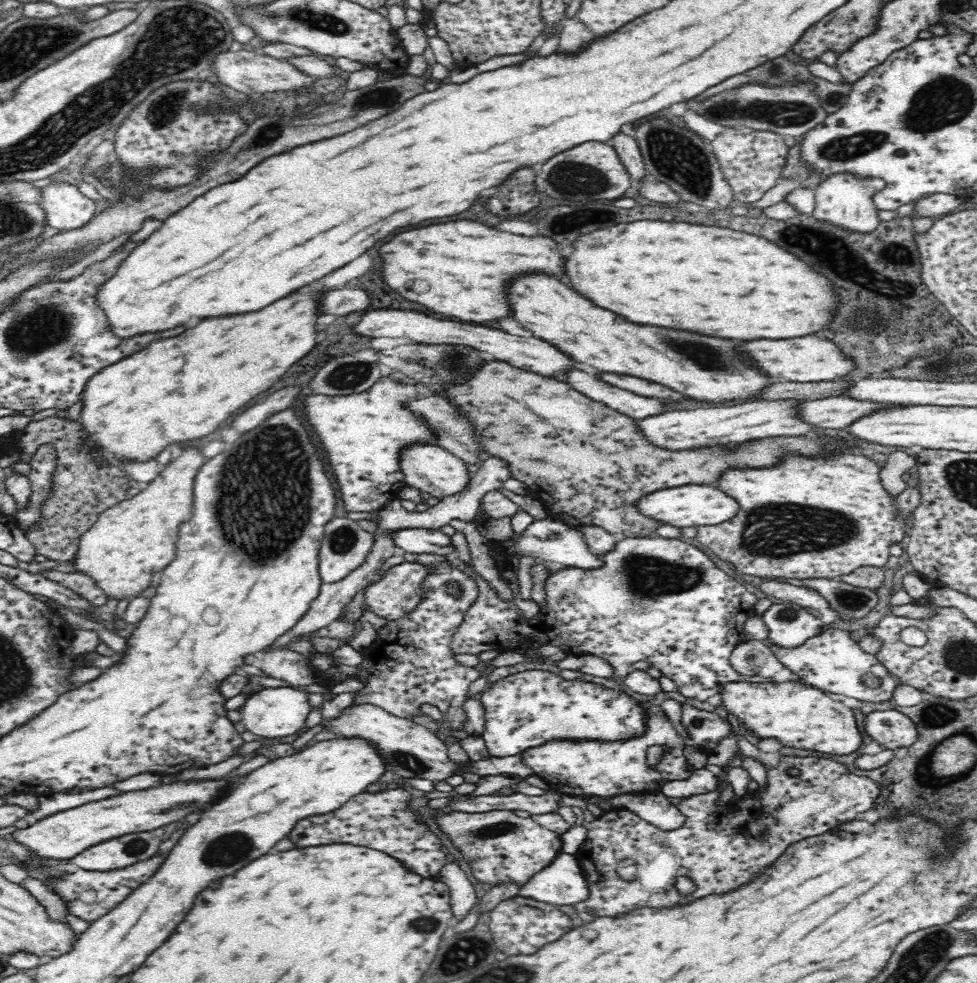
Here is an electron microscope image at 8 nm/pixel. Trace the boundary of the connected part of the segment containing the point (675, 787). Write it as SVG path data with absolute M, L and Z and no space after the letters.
M704 767L694 769L693 773L686 780L673 780L666 782L661 792L667 797L686 798L699 794L712 792L720 787L720 781L711 771Z

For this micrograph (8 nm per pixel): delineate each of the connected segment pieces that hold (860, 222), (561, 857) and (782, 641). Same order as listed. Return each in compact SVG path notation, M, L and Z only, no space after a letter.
M848 173L829 176L815 188L815 210L810 214L814 219L826 221L840 228L868 234L879 225L877 209L872 194L882 190L885 182L880 179L858 179Z
M561 852L526 885L521 886L518 894L548 905L574 906L590 896L590 889L575 854Z
M794 602L774 604L763 615L769 628L768 639L778 646L798 646L822 632L824 622Z

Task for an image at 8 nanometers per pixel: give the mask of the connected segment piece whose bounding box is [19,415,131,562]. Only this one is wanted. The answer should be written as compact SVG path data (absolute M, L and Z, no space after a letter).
M54 415L30 422L22 433L19 450L24 459L29 459L44 442L53 443L57 451L56 466L50 478L52 494L48 494L40 504L40 520L30 524L28 528L22 528L22 533L35 547L38 555L52 561L72 562L80 535L98 520L101 512L129 498L131 478L116 463L96 465L90 453L80 449L78 442L84 433L78 420L66 421Z

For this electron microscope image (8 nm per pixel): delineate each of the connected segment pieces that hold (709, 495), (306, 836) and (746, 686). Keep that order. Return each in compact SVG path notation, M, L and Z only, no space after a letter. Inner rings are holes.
M687 484L676 488L664 488L638 498L636 509L654 521L682 529L686 526L712 526L730 520L738 512L734 498L712 485Z
M372 788L364 790L350 798L338 810L316 816L304 818L296 824L290 834L294 846L320 846L324 844L356 844L380 850L397 858L408 866L412 872L424 878L436 878L440 868L449 863L442 851L442 842L428 826L418 824L414 813L408 811L410 795L406 789Z
M744 679L728 682L722 685L719 694L721 701L718 706L736 716L739 723L744 724L750 739L761 740L775 738L782 744L802 750L823 752L824 754L846 755L862 744L862 734L856 727L852 709L836 701L823 690L798 682L766 682L766 684L752 684Z

